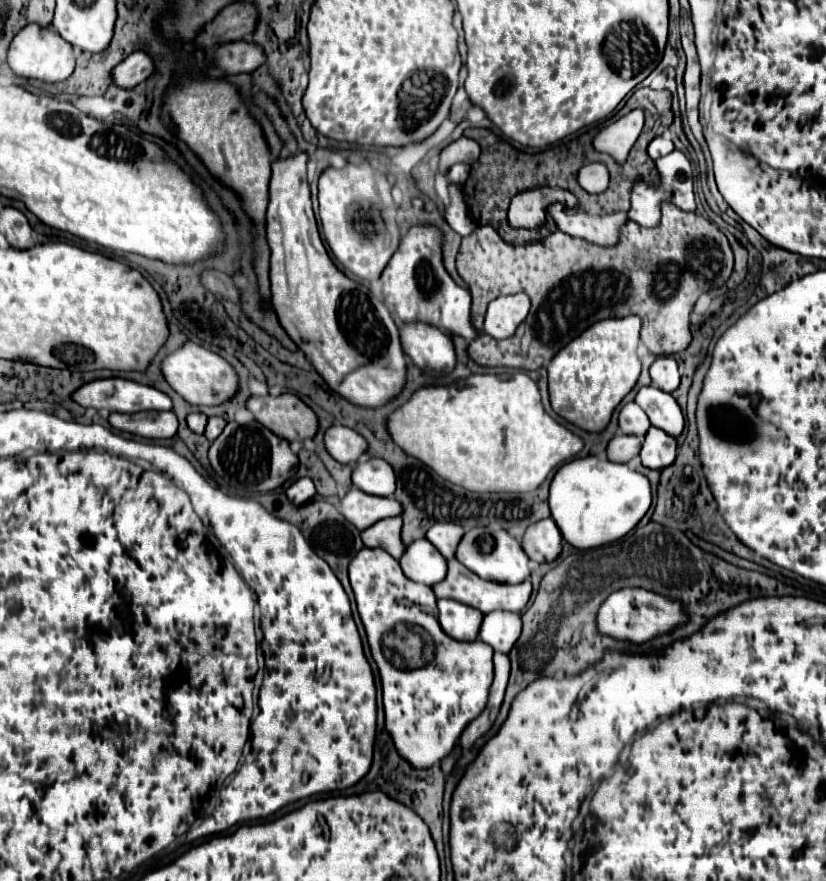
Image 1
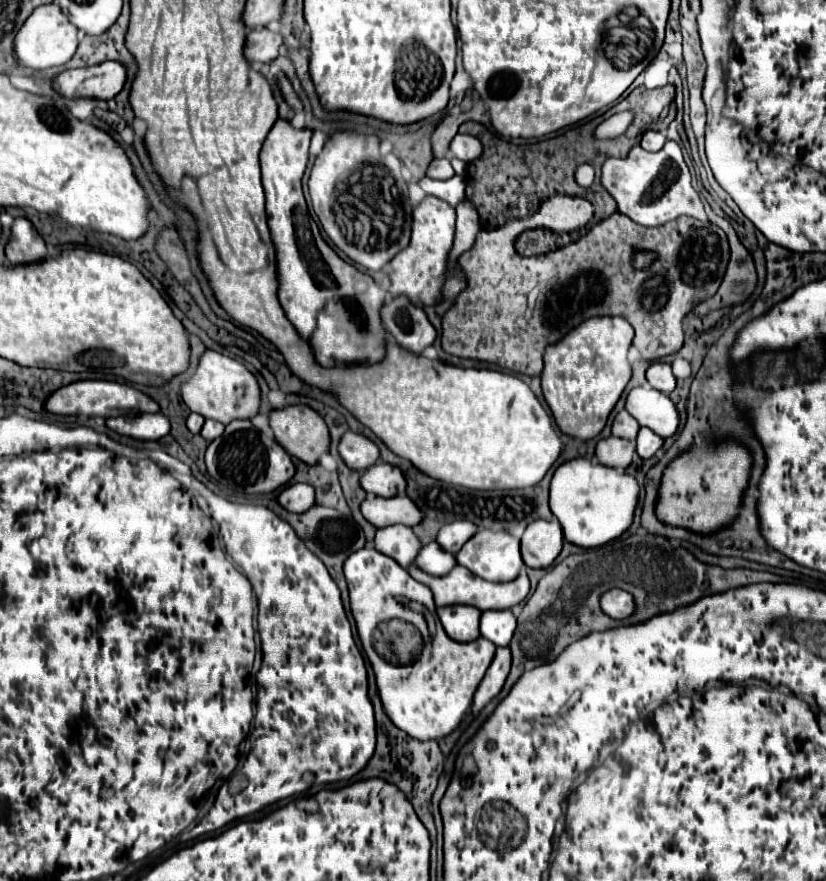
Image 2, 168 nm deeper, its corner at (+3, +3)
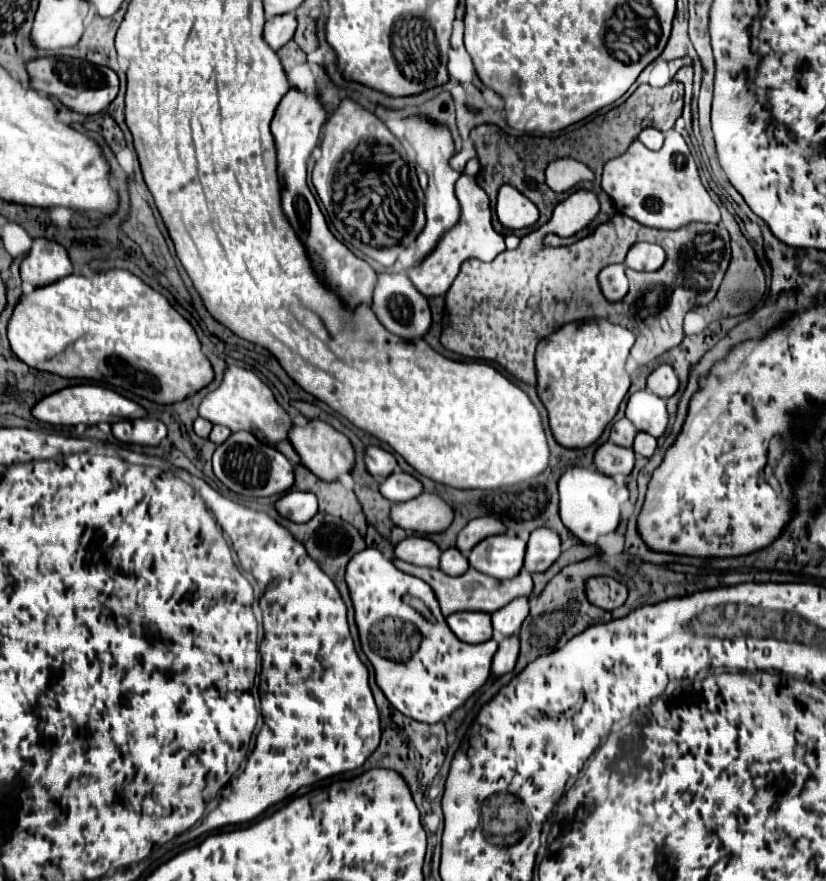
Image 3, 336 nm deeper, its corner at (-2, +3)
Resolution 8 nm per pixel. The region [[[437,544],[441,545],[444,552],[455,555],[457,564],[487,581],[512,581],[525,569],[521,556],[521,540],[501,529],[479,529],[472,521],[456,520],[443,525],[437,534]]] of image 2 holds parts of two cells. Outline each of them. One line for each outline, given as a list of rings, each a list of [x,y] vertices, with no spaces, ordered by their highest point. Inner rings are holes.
[[[456,520],[443,525],[437,534],[437,544],[444,552],[457,555],[469,539],[472,539],[479,530],[472,521]]]
[[[479,529],[476,535],[462,546],[455,559],[457,564],[463,565],[477,577],[498,583],[516,579],[525,569],[521,556],[521,540],[501,529]]]

